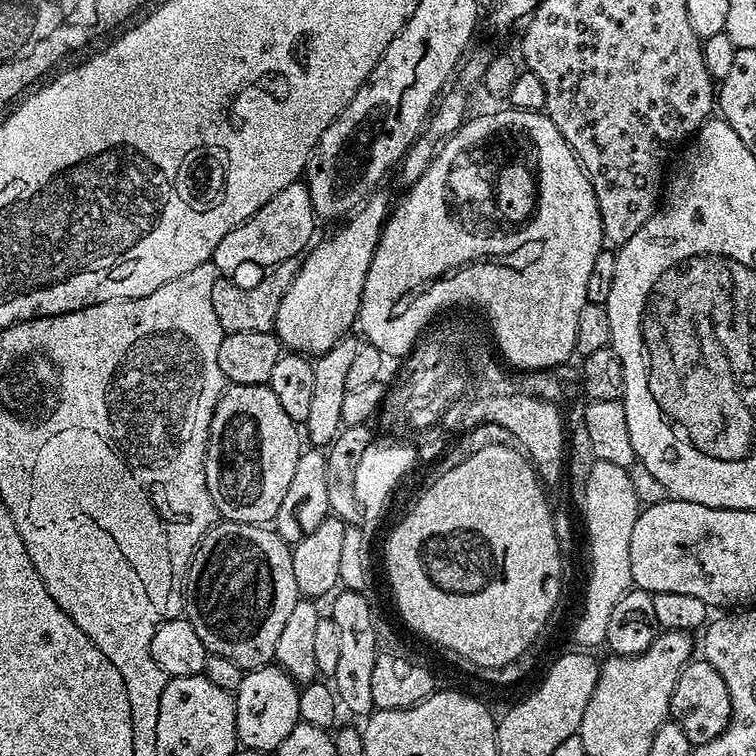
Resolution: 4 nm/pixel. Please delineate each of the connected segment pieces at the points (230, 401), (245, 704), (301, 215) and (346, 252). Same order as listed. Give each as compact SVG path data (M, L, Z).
M228 384L224 392L218 398L218 402L214 406L214 412L210 418L210 426L208 427L208 444L204 450L204 469L206 470L206 486L210 490L211 504L217 507L219 515L225 521L235 522L237 524L263 524L275 521L278 514L278 506L282 502L282 498L286 494L286 490L290 486L290 478L294 478L294 466L298 466L298 458L302 451L300 445L300 436L296 433L298 428L297 421L290 418L290 414L286 414L286 410L282 410L282 406L278 403L278 397L274 395L274 390L269 388L267 384Z
M265 666L262 668L253 668L251 670L245 671L241 678L239 686L237 686L234 691L236 697L236 739L241 745L244 744L248 748L253 748L256 752L268 752L268 754L275 753L276 749L279 748L280 743L286 738L286 734L290 734L290 730L294 730L294 726L298 723L301 723L300 718L300 688L298 687L295 680L291 680L288 677L287 672L279 666Z
M307 183L286 186L284 190L278 190L266 206L259 208L253 216L230 230L222 242L218 242L210 261L211 267L220 274L236 274L232 272L238 271L243 264L261 264L264 270L268 270L277 264L295 261L313 241L312 231L316 223L318 217L312 210Z
M361 207L351 219L344 222L349 222L349 224L341 223L339 225L341 228L333 236L326 237L321 244L313 243L307 249L303 259L299 261L296 276L290 282L290 286L278 306L274 323L274 335L280 339L280 343L285 349L296 354L326 353L338 341L345 339L347 332L344 331L351 324L353 327L357 323L362 290L366 286L366 274L370 270L370 262L374 258L376 247L382 243L382 225L386 220L386 216L383 216L378 209L363 208Z

